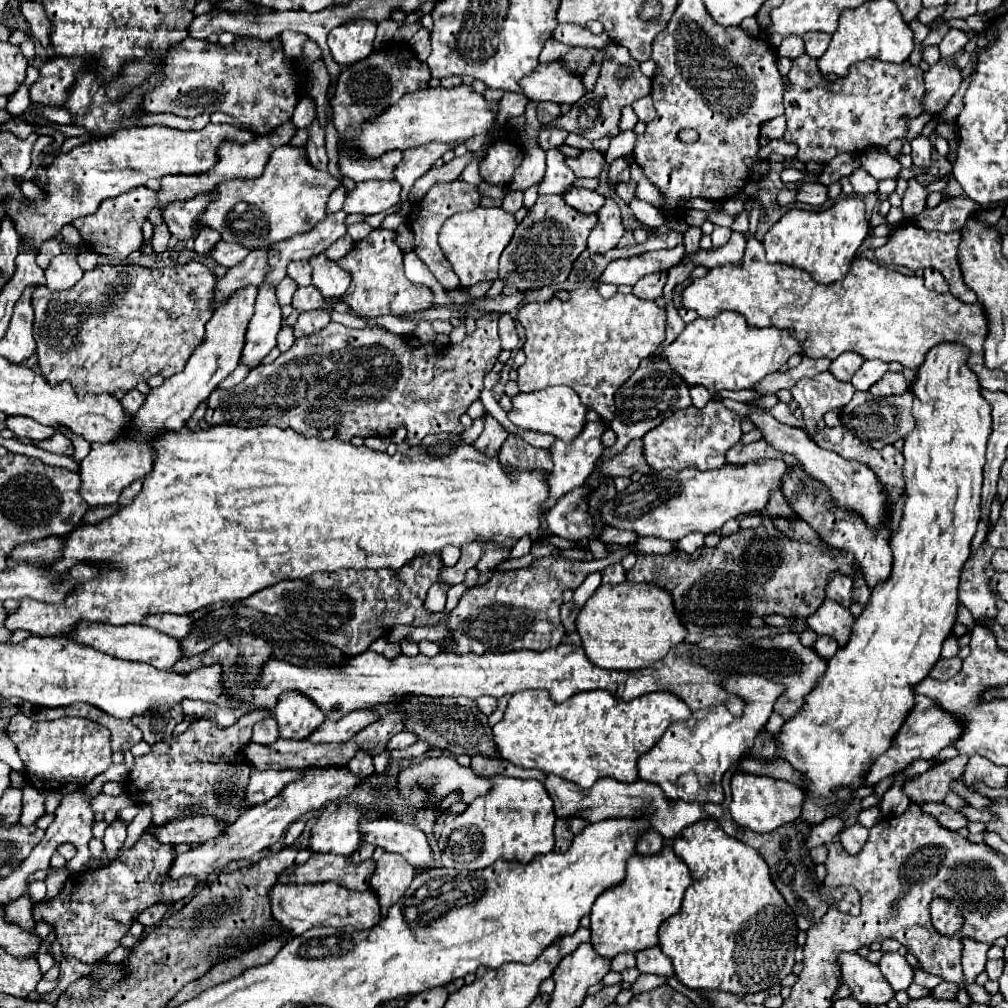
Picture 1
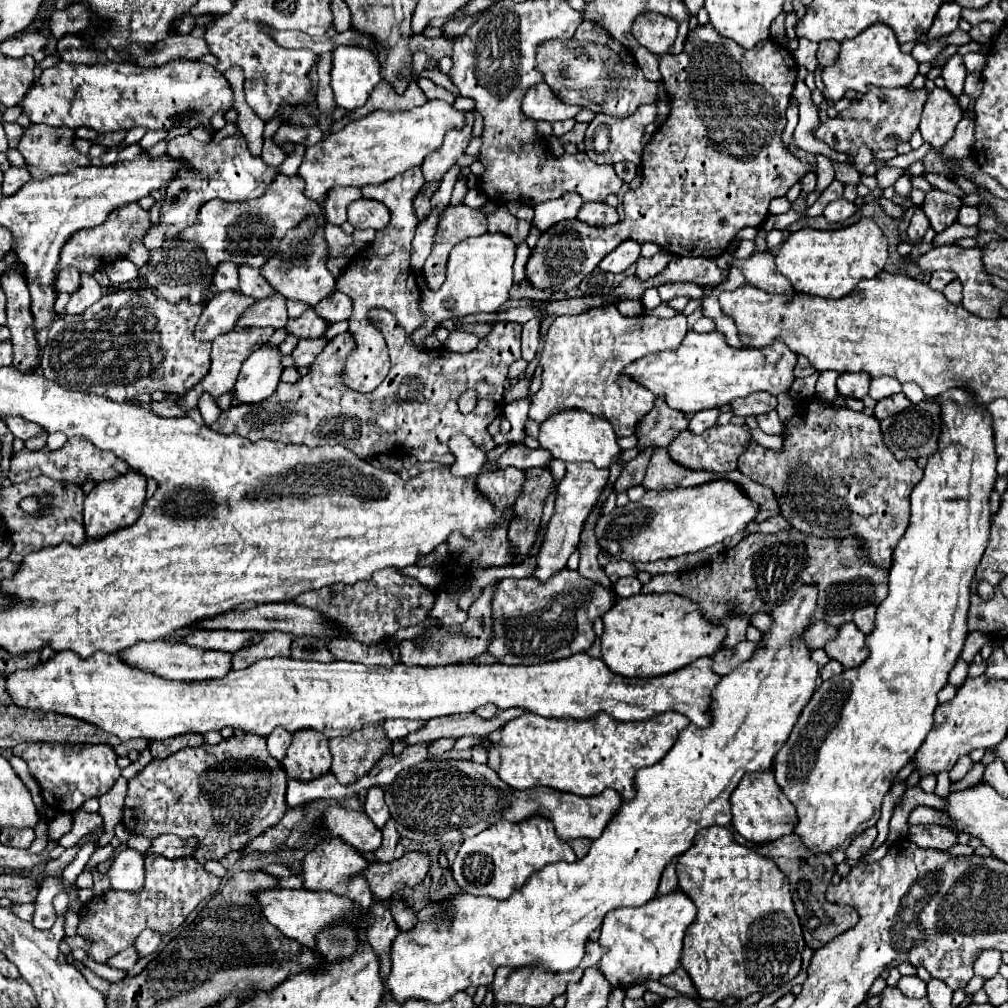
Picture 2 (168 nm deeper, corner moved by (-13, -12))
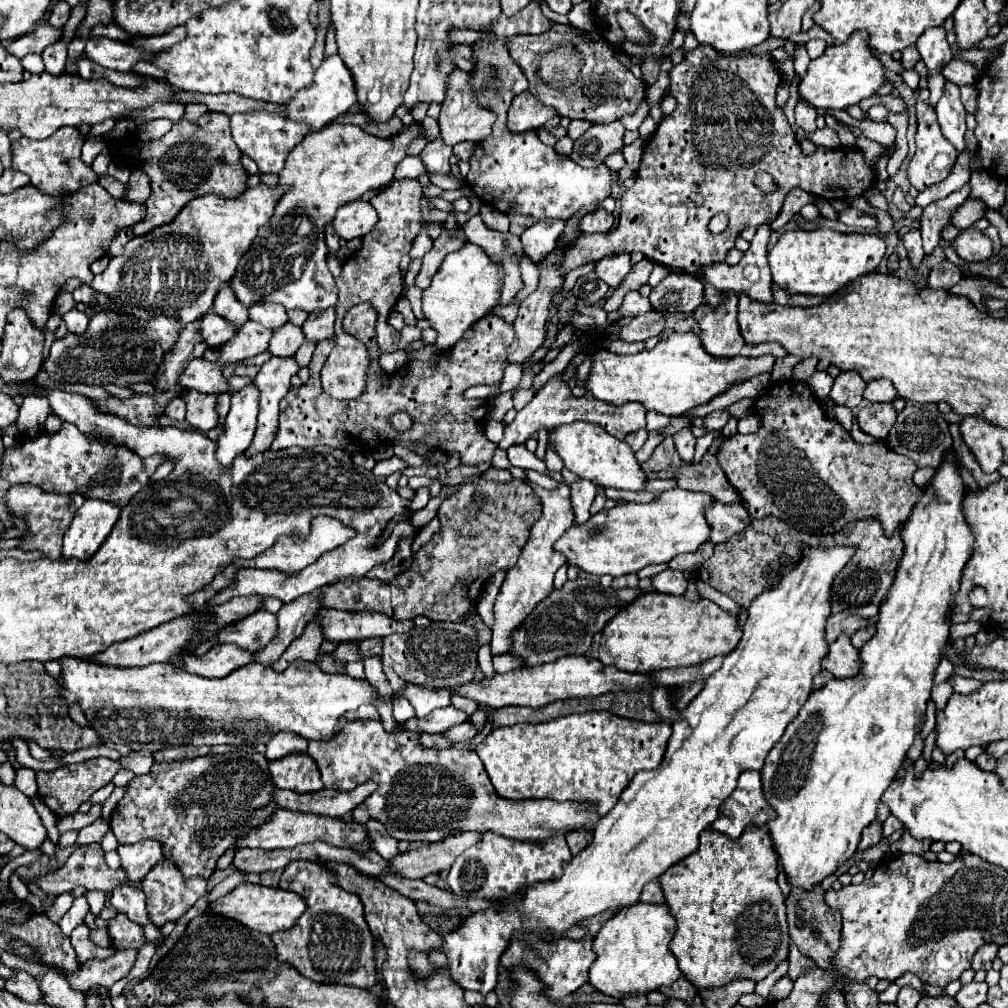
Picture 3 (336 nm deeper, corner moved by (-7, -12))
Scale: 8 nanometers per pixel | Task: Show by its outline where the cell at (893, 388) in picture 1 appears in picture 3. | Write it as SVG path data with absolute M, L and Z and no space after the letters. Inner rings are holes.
M873 403L863 407L855 419L863 433L875 439L885 439L897 419L897 413L891 403Z

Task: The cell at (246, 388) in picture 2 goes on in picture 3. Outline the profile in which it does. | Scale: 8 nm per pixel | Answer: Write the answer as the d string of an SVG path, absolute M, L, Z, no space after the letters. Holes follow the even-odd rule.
M253 385L243 387L231 397L231 409L223 423L223 433L217 437L217 461L231 469L235 457L247 451L253 441L257 425L257 389Z

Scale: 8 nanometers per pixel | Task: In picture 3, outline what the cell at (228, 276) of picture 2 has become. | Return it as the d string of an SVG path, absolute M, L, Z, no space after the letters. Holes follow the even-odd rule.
M229 283L217 293L213 311L217 315L221 315L223 319L227 319L229 323L233 323L237 329L243 327L243 323L249 319L247 307L241 307L241 303L237 303L237 299L233 299L233 291L229 291Z

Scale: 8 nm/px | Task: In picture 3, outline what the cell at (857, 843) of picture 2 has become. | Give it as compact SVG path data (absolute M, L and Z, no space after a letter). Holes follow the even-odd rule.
M873 819L873 821L865 827L865 831L863 831L863 835L861 835L859 851L865 851L865 849L869 849L871 845L875 845L875 843L881 841L881 827L883 827L883 823L881 823L879 819Z

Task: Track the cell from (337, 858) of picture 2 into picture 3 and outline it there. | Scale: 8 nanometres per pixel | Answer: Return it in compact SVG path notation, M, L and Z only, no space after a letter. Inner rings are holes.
M291 861L285 867L279 887L303 897L307 909L291 929L271 935L277 961L297 969L303 977L315 983L369 989L377 983L373 935L363 919L363 905L359 897L343 891L335 881L335 875L319 867L315 861Z

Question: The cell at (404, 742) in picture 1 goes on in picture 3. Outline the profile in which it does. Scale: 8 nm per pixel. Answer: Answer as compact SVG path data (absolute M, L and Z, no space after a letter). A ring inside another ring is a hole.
M471 721L461 723L461 725L451 727L449 731L445 731L445 737L449 737L453 743L465 743L465 741L471 741L475 735L477 735L477 727L475 727Z

